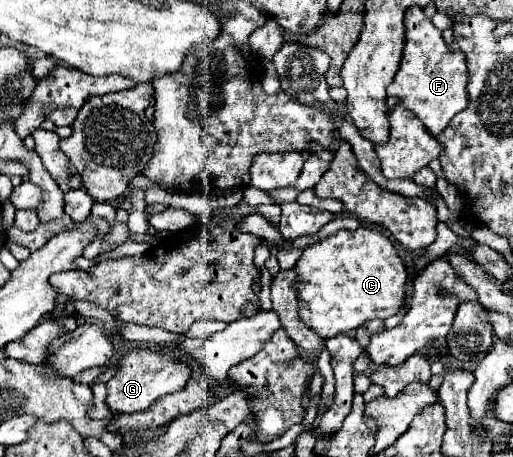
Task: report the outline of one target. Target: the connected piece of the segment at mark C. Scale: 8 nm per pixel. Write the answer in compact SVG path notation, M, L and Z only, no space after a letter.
M359 227L357 231L337 231L305 247L295 271L299 317L323 339L355 331L369 319L387 319L399 313L405 301L407 269L391 239L375 229Z

